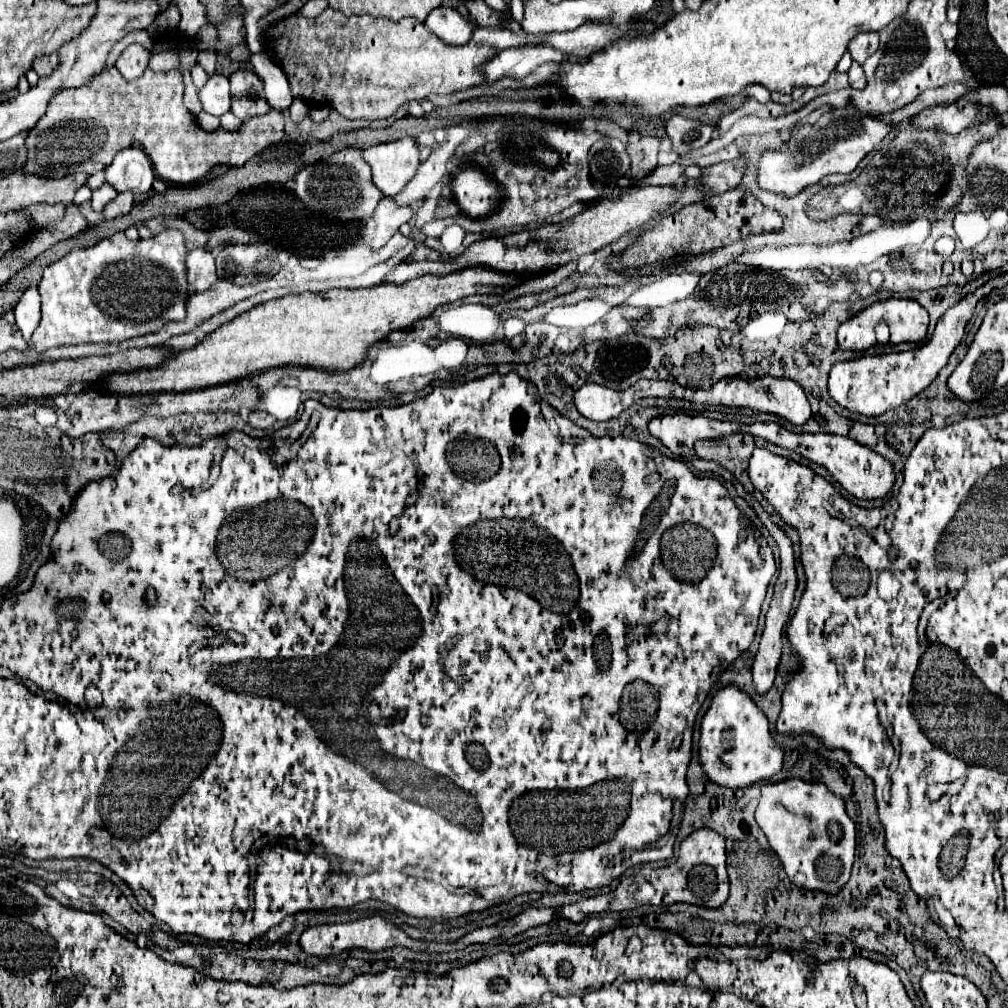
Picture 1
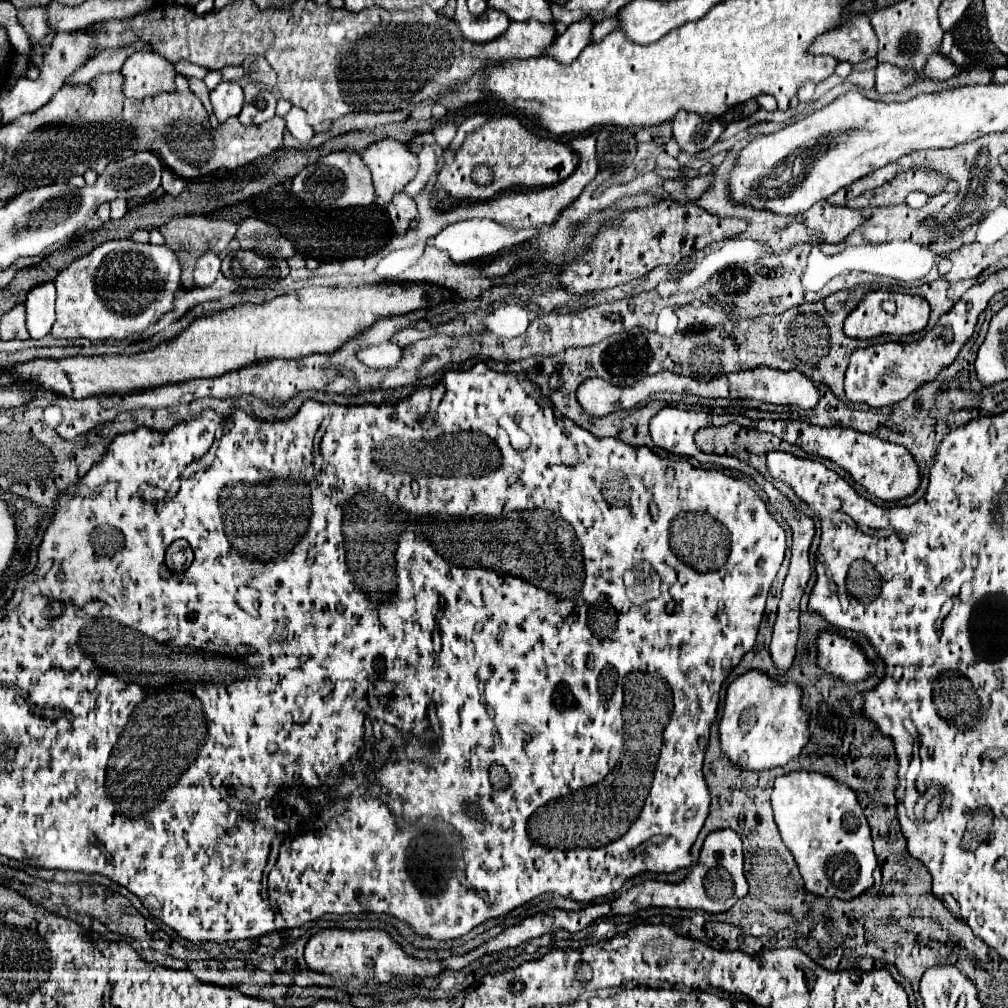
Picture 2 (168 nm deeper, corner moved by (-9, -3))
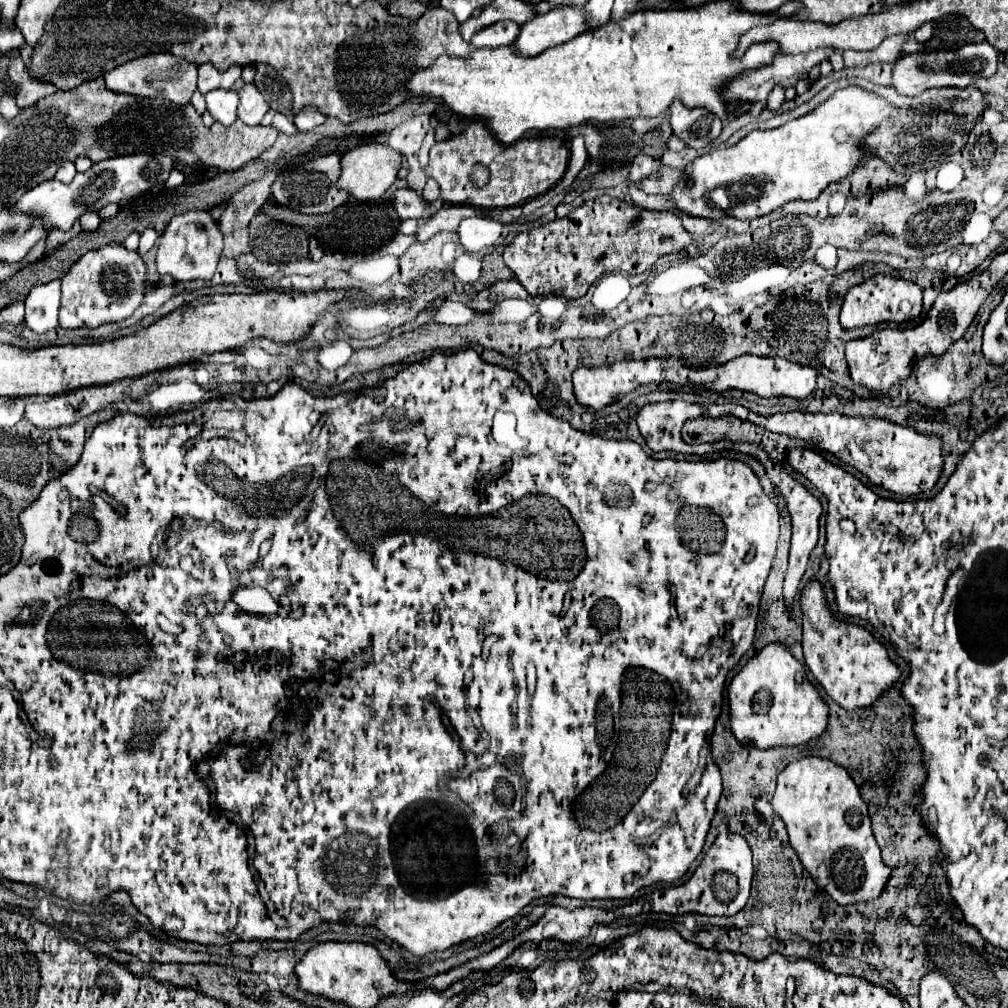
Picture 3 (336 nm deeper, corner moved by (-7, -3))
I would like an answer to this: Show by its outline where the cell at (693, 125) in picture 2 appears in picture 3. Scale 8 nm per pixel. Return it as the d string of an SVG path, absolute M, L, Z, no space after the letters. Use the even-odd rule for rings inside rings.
M673 100L669 112L673 134L691 148L703 148L721 134L723 122L707 108L687 108L681 100Z

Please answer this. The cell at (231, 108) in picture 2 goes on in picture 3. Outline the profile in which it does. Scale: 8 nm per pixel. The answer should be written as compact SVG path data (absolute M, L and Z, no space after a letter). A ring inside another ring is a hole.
M211 90L207 96L209 114L221 122L223 126L231 126L237 120L237 104L239 96L233 90Z

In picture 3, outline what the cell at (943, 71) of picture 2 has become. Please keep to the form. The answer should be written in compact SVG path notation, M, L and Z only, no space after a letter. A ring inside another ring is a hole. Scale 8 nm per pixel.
M977 42L977 44L965 44L959 50L947 52L915 52L909 56L899 58L899 62L893 68L893 88L903 96L917 96L929 88L943 88L943 86L955 86L965 88L975 84L979 78L989 78L997 72L999 62L1003 60L1003 52L999 48L993 48L989 42Z

